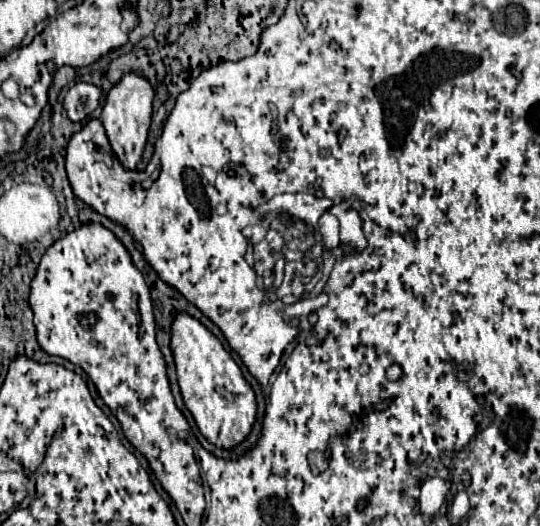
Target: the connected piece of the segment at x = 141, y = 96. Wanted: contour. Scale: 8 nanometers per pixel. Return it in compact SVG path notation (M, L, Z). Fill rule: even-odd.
M129 72L127 76L123 76L123 80L119 84L115 84L107 94L101 122L105 126L107 138L111 142L111 148L115 152L117 160L127 170L137 170L137 164L141 162L143 148L147 144L149 124L151 124L151 100L153 100L151 84L137 72Z

